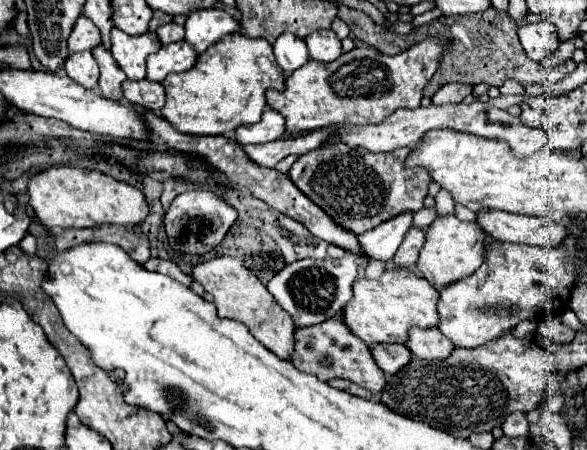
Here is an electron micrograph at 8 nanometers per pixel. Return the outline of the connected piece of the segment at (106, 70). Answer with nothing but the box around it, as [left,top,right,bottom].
[91,44,127,100]

